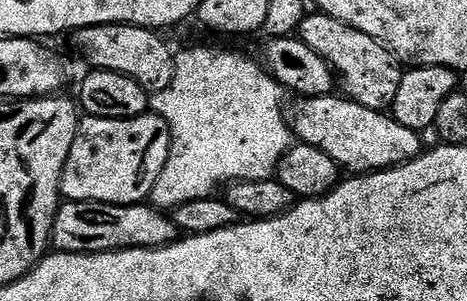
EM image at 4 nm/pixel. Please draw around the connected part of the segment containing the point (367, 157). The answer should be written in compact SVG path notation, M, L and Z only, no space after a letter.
M336 93L317 99L300 97L295 102L286 111L288 128L293 136L314 149L322 149L326 157L333 159L341 169L353 176L389 171L391 167L401 167L411 159L417 159L422 153L421 132L398 125L398 121L384 111L366 109L366 105L358 105L354 100Z

